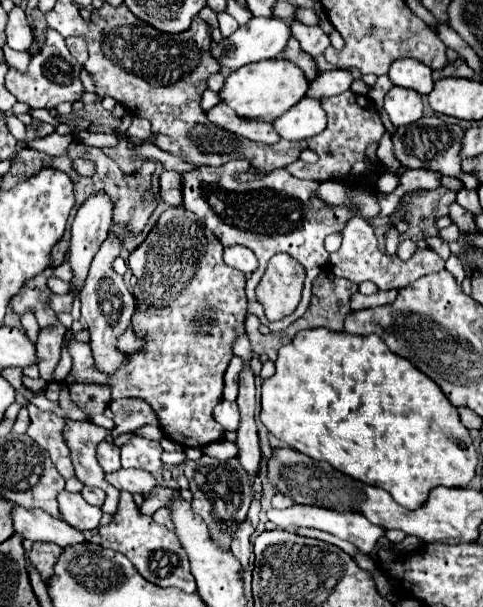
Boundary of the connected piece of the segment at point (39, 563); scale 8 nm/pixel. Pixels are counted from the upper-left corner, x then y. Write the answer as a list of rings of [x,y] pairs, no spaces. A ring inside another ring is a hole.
[[[41,543],[41,545],[33,545],[31,553],[29,553],[29,563],[33,569],[39,571],[43,583],[49,583],[51,575],[53,575],[53,567],[61,555],[61,547],[57,545],[49,545],[49,543]]]

